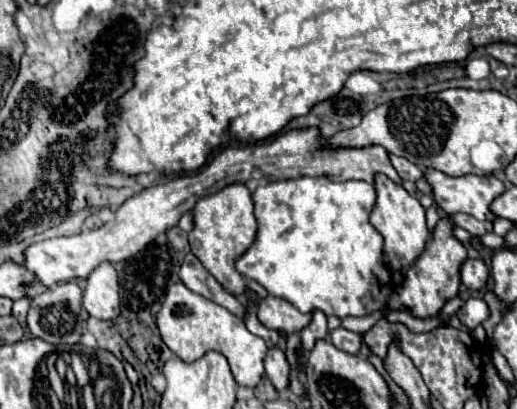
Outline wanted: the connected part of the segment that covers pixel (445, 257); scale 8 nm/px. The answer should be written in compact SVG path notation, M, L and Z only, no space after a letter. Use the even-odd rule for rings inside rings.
M441 217L431 233L431 239L425 247L425 251L419 255L419 259L409 267L405 275L405 283L399 291L395 291L389 299L391 309L403 309L409 307L415 317L427 319L439 313L439 309L453 297L457 297L457 289L461 285L459 269L465 263L465 247L463 243L453 237L453 223L451 217Z

